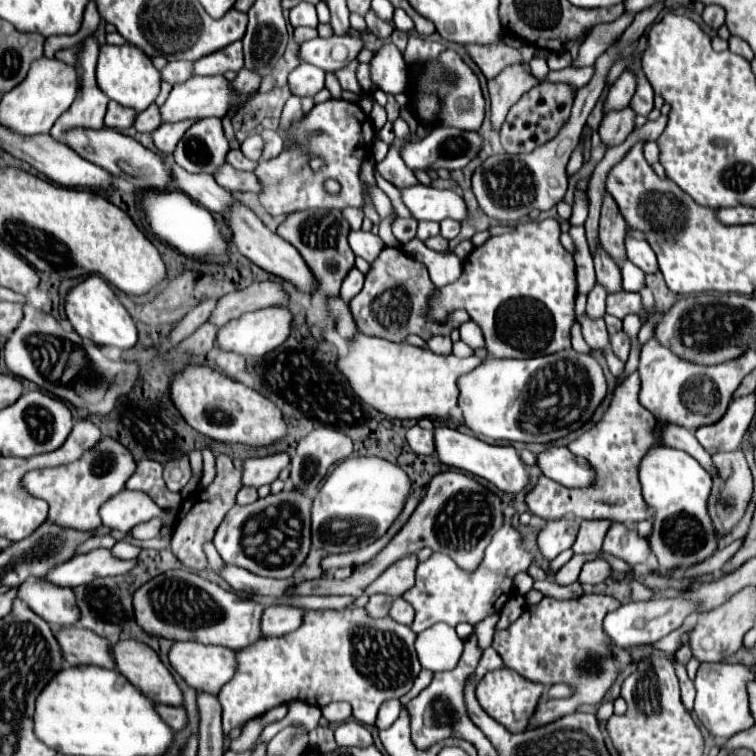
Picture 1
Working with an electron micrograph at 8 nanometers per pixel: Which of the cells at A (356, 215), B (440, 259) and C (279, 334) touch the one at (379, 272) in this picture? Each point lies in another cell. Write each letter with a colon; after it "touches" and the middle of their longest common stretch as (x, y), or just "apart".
A: apart
B: touches (420, 262)
C: apart

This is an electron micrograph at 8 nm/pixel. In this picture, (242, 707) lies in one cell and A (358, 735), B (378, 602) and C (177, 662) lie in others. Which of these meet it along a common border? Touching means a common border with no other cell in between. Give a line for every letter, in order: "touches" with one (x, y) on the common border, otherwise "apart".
A: touches (359, 721)
B: touches (373, 616)
C: touches (234, 673)

